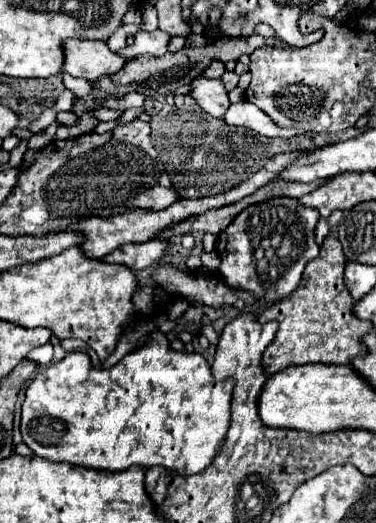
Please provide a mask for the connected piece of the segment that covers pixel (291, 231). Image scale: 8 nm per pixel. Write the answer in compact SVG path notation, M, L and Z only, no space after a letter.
M273 197L243 209L225 229L225 253L221 255L219 273L231 289L253 293L263 303L277 303L293 295L303 269L319 255L315 243L317 209L307 209L293 197Z

